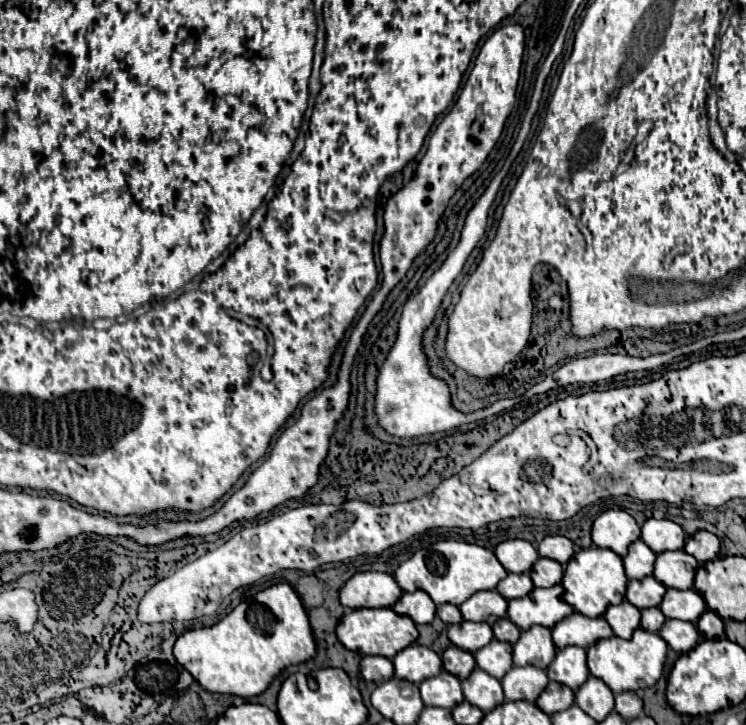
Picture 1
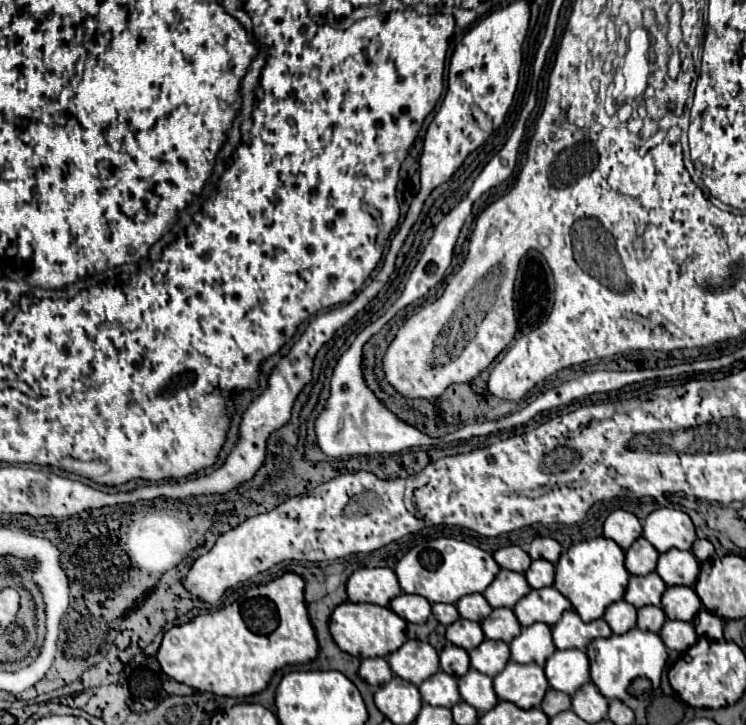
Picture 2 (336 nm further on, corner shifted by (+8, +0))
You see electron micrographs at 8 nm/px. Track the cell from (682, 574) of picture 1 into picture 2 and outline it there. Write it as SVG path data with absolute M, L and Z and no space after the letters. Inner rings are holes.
M670 549L670 553L662 553L658 559L656 573L670 585L686 585L692 587L700 573L700 561L690 551Z

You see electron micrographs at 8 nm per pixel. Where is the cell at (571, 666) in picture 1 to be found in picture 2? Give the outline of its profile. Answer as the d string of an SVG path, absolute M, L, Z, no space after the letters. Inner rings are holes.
M580 649L556 651L544 669L550 687L568 695L574 695L576 689L590 681L590 661Z

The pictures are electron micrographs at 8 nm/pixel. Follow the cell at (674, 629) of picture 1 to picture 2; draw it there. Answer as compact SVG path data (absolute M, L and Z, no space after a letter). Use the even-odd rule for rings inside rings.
M666 621L660 631L660 637L668 649L674 649L678 653L684 653L686 649L690 649L690 645L698 641L694 625L684 621Z

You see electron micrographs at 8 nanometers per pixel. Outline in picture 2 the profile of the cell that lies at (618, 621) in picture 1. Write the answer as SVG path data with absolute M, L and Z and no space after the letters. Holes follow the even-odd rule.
M620 599L606 609L604 621L610 625L612 633L618 633L618 635L626 633L636 627L636 607L630 605L628 601Z

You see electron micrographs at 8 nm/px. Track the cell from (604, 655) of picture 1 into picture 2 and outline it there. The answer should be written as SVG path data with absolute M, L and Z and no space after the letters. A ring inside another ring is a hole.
M634 627L624 635L612 635L608 639L594 639L588 645L588 659L590 659L592 683L598 687L598 691L606 699L626 701L630 697L630 685L636 679L648 679L654 685L654 689L660 685L660 677L662 677L668 653L658 633L646 633Z

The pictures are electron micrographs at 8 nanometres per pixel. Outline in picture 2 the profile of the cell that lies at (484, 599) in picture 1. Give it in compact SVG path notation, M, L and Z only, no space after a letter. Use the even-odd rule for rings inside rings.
M482 593L464 595L464 597L456 603L456 609L458 609L458 613L460 613L464 619L470 619L470 621L482 621L482 619L486 619L486 617L492 613L492 607L488 605L488 601L484 599Z

